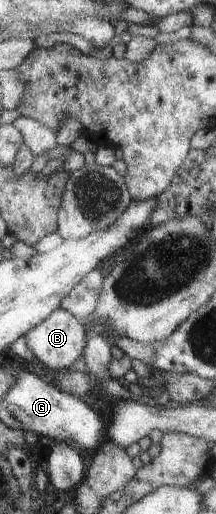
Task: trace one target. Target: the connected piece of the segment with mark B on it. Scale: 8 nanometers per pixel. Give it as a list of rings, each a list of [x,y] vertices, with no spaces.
[[[59,307],[39,325],[31,328],[25,337],[28,348],[33,352],[33,355],[48,368],[58,372],[69,368],[84,354],[88,334],[87,327],[82,320],[76,318],[70,311]]]

